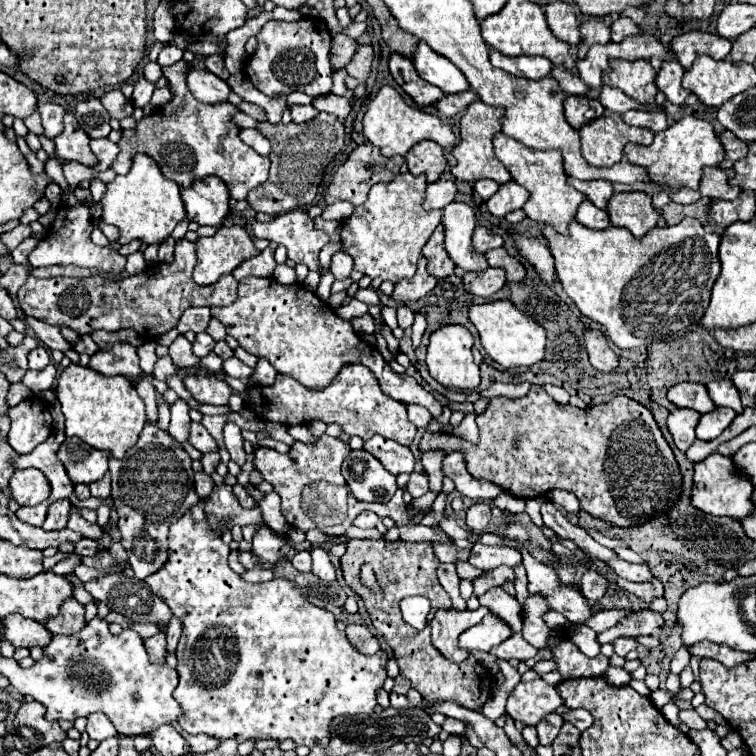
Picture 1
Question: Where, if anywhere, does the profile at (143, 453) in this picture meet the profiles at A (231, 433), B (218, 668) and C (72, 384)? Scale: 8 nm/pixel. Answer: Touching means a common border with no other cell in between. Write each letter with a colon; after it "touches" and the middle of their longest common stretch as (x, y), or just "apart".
A: apart
B: touches (167, 540)
C: touches (132, 445)

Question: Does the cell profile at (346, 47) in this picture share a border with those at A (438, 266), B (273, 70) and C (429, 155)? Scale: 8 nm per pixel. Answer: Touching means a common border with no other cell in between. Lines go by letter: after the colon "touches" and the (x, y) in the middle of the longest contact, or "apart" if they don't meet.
A: apart
B: touches (329, 53)
C: apart

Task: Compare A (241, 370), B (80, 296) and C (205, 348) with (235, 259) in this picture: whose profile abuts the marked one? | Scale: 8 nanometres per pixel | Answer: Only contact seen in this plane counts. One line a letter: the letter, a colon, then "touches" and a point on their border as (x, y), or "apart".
A: apart
B: touches (195, 266)
C: apart

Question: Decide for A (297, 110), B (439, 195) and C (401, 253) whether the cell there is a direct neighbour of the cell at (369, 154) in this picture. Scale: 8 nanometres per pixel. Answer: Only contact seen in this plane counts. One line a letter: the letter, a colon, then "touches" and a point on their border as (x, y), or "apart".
A: apart
B: apart
C: touches (374, 185)

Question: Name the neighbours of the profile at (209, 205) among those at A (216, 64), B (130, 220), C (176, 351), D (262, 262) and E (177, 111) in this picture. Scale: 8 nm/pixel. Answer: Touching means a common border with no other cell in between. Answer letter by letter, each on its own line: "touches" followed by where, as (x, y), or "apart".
A: apart
B: touches (183, 203)
C: apart
D: apart
E: touches (207, 176)

